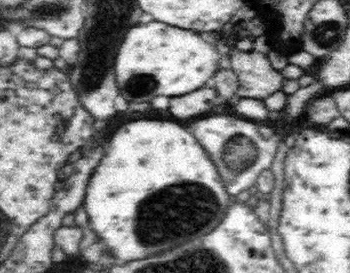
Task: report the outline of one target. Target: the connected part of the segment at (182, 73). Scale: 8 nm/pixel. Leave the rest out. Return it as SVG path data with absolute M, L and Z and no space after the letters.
M146 23L132 27L122 40L114 60L119 93L130 103L149 102L152 97L178 97L200 89L216 71L212 71L214 46L194 31L180 31L164 23Z

